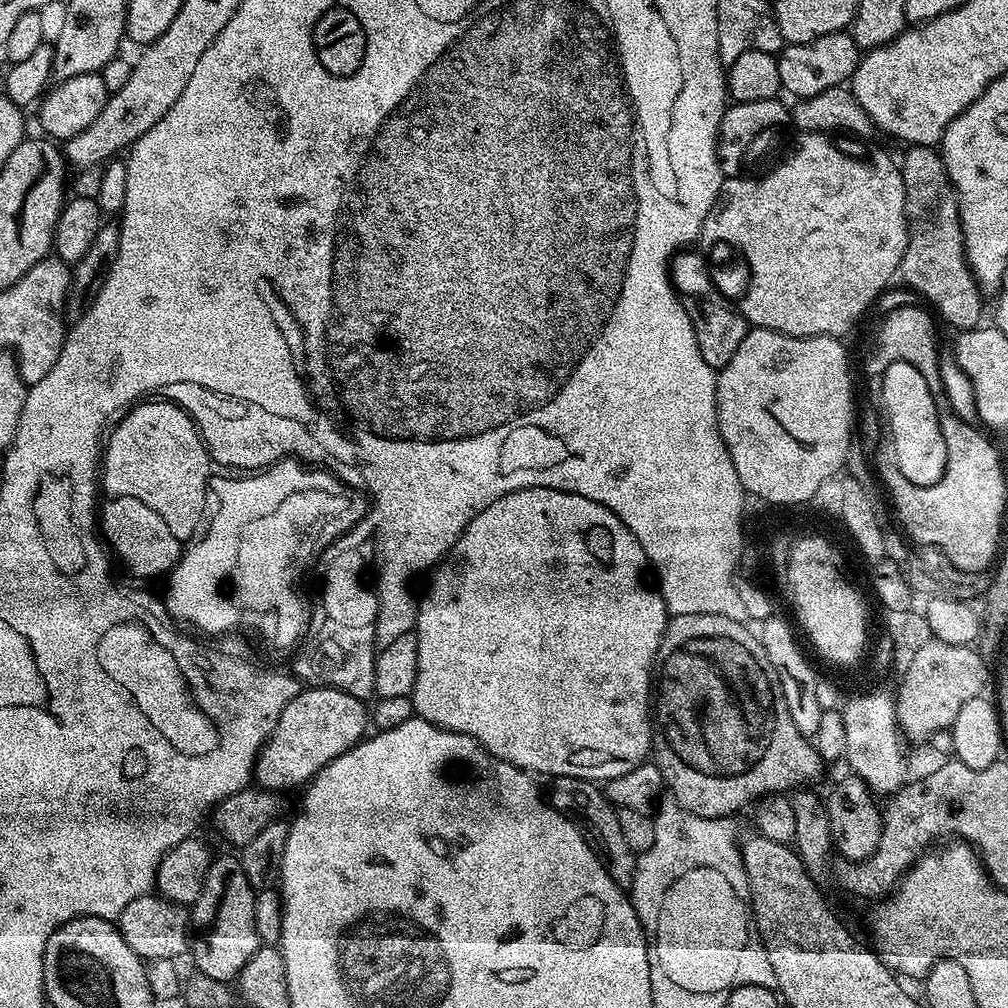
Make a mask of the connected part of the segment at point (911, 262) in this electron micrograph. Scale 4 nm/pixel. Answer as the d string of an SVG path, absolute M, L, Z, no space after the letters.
M914 144L903 149L904 157L899 157L898 167L904 187L904 209L908 215L908 245L900 263L899 275L934 309L941 321L945 320L956 330L975 328L981 323L984 300L980 287L972 276L968 260L964 256L964 235L960 229L960 206L956 203L956 192L946 174L944 159L935 147L927 144Z

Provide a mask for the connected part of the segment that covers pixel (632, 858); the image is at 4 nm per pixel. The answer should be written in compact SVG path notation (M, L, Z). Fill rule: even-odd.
M573 776L551 777L552 789L547 789L546 796L551 804L570 822L574 822L586 842L595 850L604 862L604 869L614 878L620 888L631 889L637 853L630 850L626 838L622 834L622 826L618 826L618 809L604 796L603 791L593 781L574 778Z

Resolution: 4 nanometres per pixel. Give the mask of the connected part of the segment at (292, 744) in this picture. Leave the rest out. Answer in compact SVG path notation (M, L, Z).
M308 686L295 693L254 761L255 783L269 790L307 785L326 765L334 762L334 758L346 754L346 750L365 739L369 729L364 707L365 701L338 688Z

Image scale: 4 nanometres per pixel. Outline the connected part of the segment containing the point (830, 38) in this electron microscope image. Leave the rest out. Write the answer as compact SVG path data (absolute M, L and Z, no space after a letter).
M847 31L826 34L822 38L814 38L814 42L785 44L776 62L781 89L789 92L792 98L803 98L847 85L860 65L861 55L862 49Z

